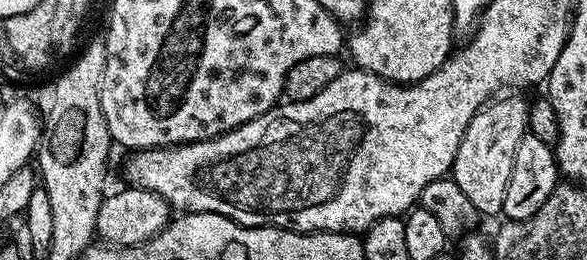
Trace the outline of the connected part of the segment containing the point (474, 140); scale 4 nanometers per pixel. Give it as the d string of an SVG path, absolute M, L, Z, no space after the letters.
M508 94L503 98L493 99L484 105L478 114L466 126L458 154L452 163L450 178L470 198L477 213L483 216L500 216L506 202L506 182L510 182L510 170L514 170L514 150L518 142L528 132L529 101L524 101L520 94Z

